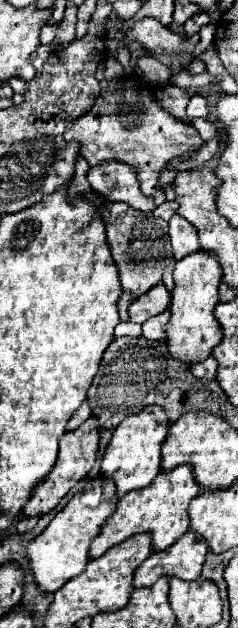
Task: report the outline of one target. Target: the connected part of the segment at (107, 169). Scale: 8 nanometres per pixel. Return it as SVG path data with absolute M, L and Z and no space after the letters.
M109 161L95 165L89 169L87 179L93 191L101 191L101 195L107 195L111 201L123 201L143 213L155 209L153 197L141 193L137 171L127 163Z

